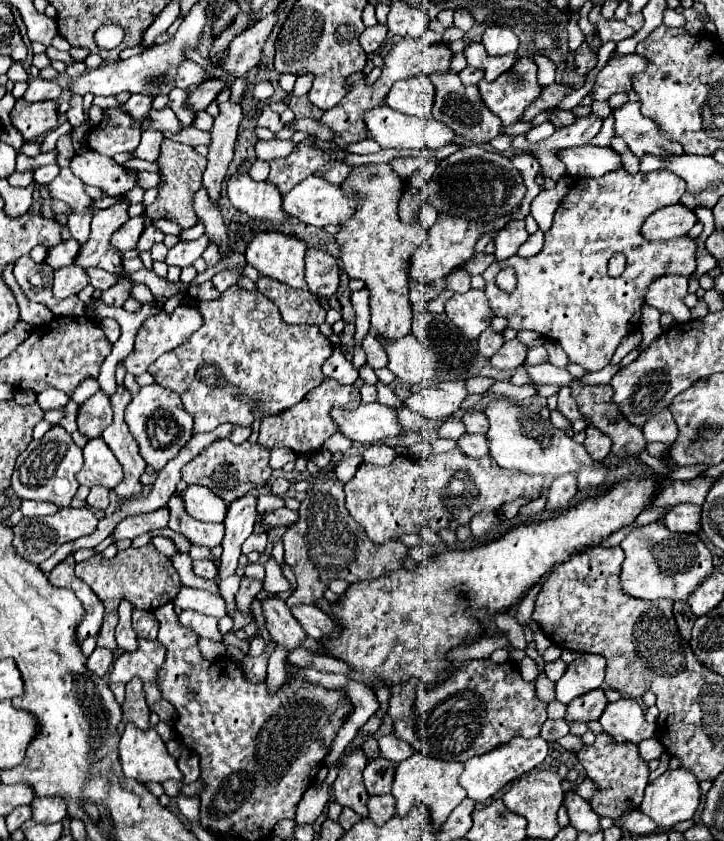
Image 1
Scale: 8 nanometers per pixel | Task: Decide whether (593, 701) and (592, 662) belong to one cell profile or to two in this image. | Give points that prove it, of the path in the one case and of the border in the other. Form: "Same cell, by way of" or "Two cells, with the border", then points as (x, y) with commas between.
Two cells, with the border (568, 705), (569, 702), (572, 702), (579, 696), (587, 694), (587, 692), (597, 690), (597, 688), (600, 688)

